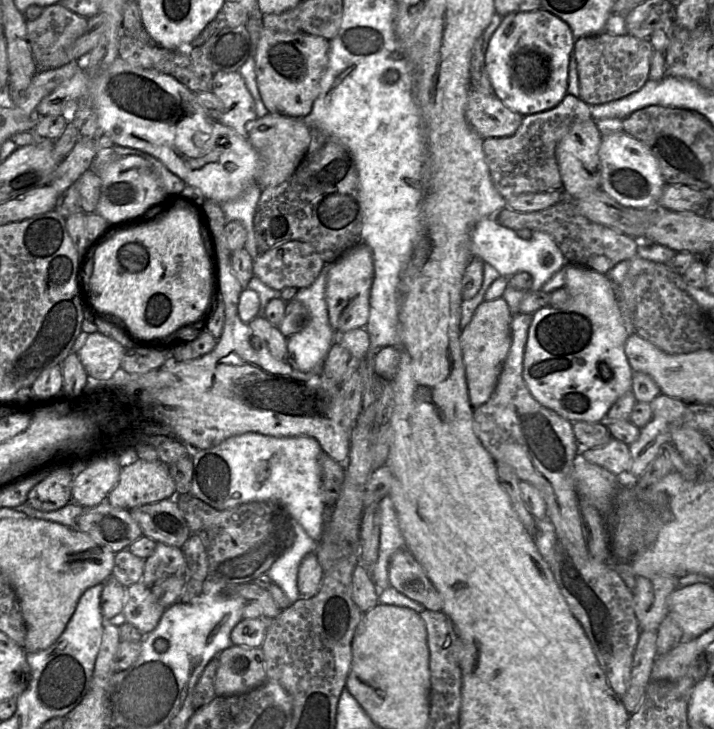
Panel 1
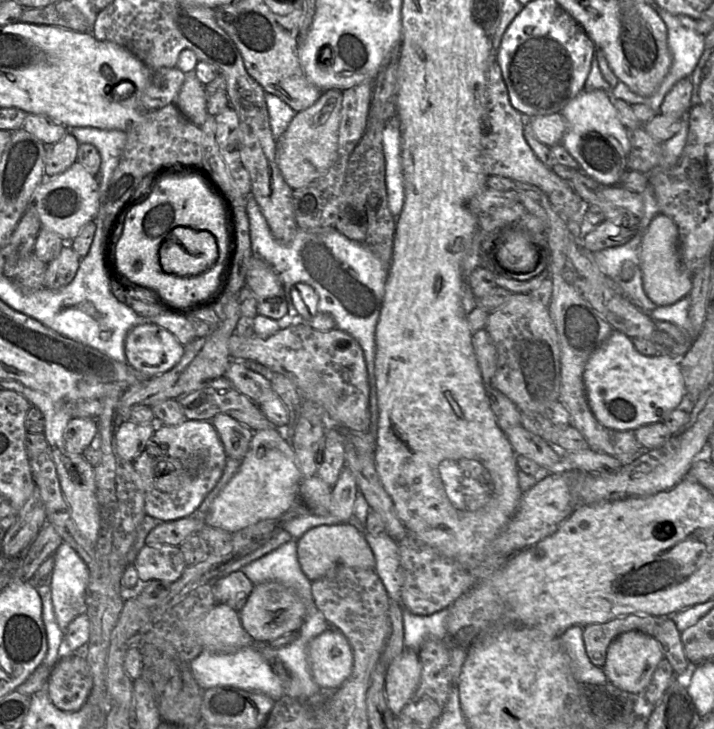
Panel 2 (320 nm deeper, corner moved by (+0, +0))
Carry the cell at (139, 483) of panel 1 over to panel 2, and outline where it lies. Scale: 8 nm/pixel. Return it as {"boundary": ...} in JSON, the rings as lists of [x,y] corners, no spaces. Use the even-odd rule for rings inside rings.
{"boundary":[[[186,419],[179,425],[167,426],[157,424],[145,450],[133,462],[135,470],[142,478],[145,488],[146,514],[159,521],[174,521],[186,518],[197,513],[206,496],[214,489],[221,479],[228,456],[219,435],[211,421],[198,421]],[[179,471],[182,473],[181,486],[170,493],[162,492],[154,486],[154,479],[163,474]]]}

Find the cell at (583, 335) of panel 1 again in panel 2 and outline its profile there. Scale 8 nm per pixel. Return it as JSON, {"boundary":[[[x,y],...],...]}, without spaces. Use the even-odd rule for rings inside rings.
{"boundary":[[[614,330],[587,361],[583,380],[592,413],[600,423],[612,429],[634,431],[647,424],[662,422],[664,415],[676,408],[691,410],[691,403],[687,403],[679,358],[668,352],[645,356],[635,348],[632,338],[618,330]]]}

